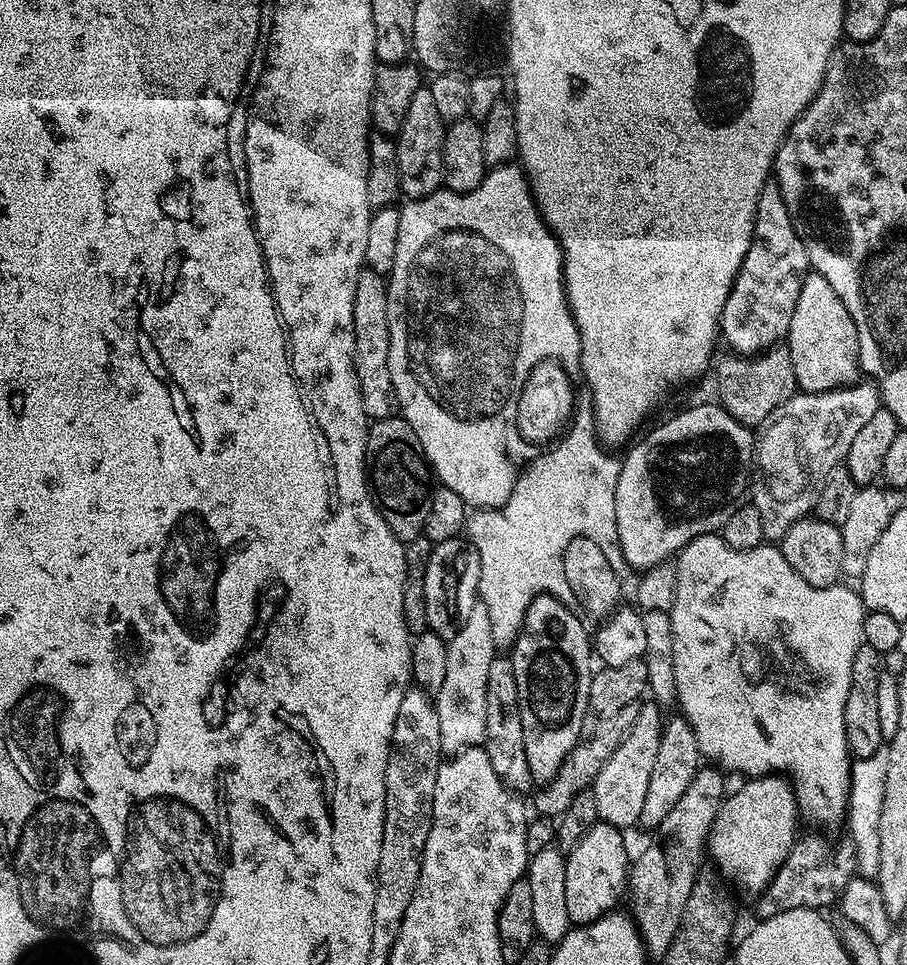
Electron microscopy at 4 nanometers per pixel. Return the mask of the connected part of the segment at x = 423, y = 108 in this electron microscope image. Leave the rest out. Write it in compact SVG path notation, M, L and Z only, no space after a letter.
M421 86L418 94L414 94L414 99L411 100L406 122L402 122L402 130L394 140L400 171L400 190L408 200L420 200L423 196L429 196L431 192L441 191L444 178L442 146L445 127L446 121L440 117L438 109L434 106L431 87Z

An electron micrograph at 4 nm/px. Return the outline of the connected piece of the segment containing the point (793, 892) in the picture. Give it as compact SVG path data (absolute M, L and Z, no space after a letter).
M801 835L793 844L790 854L774 874L774 878L759 897L757 917L773 916L782 910L799 908L827 909L827 904L835 905L839 901L844 887L857 875L855 847L851 840L844 838L841 844L832 845L823 840L823 835Z

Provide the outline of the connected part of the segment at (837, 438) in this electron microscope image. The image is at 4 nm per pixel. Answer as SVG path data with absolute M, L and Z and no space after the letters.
M862 380L845 388L835 388L834 391L797 392L755 427L750 500L761 515L762 532L767 541L779 542L794 522L815 509L816 499L826 484L827 475L843 463L855 435L881 407L882 401L875 385Z

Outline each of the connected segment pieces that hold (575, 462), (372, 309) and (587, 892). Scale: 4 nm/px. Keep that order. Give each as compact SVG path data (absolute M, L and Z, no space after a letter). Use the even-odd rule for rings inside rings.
M591 395L578 396L572 425L521 471L503 506L477 508L468 514L466 540L476 547L480 559L478 600L486 606L486 614L490 614L494 642L500 650L511 649L515 644L526 610L536 596L553 596L579 613L578 598L574 598L574 590L566 582L566 546L579 536L615 538L618 534L614 494L618 490L620 460L612 457L597 437Z
M361 271L354 290L354 370L362 394L362 406L369 421L397 415L396 391L390 382L390 322L388 321L388 285L376 272Z
M598 822L590 830L586 830L586 836L578 842L565 855L566 862L566 914L573 925L589 924L598 918L602 918L607 912L613 911L620 900L620 895L625 895L630 875L630 856L628 860L628 848L624 845L625 833L621 829L609 824Z

